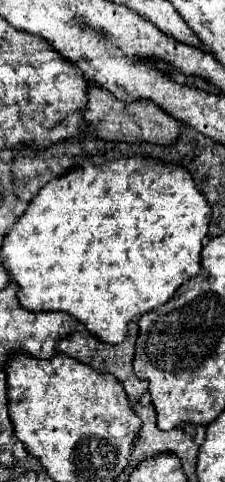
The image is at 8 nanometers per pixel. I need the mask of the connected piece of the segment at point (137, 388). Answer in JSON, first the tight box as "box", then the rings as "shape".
{"box":[57,322,147,400],"shape":[[[131,322],[131,324],[129,324],[127,338],[125,338],[121,344],[117,344],[117,346],[113,346],[113,344],[105,344],[105,342],[97,340],[95,336],[91,336],[89,332],[77,332],[77,334],[71,334],[71,336],[63,338],[63,340],[57,344],[57,352],[65,354],[65,356],[71,356],[71,358],[79,360],[81,364],[87,364],[87,366],[95,368],[97,372],[103,372],[103,374],[111,374],[111,376],[115,376],[115,378],[123,384],[123,388],[125,388],[129,400],[139,400],[139,398],[147,392],[147,382],[137,380],[135,374],[133,374],[133,364],[131,364],[131,362],[133,362],[133,352],[135,352],[137,332],[139,332],[137,322]]]}

